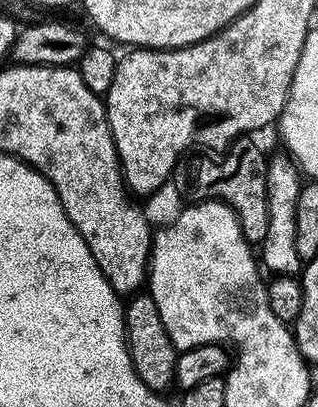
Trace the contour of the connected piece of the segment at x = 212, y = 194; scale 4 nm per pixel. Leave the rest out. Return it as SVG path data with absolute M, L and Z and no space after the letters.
M244 136L235 139L226 150L212 153L210 156L184 156L175 165L173 186L188 203L218 200L239 217L244 236L252 244L261 244L265 240L265 231L269 229L269 208L267 207L267 164L263 150L255 143L256 139Z

